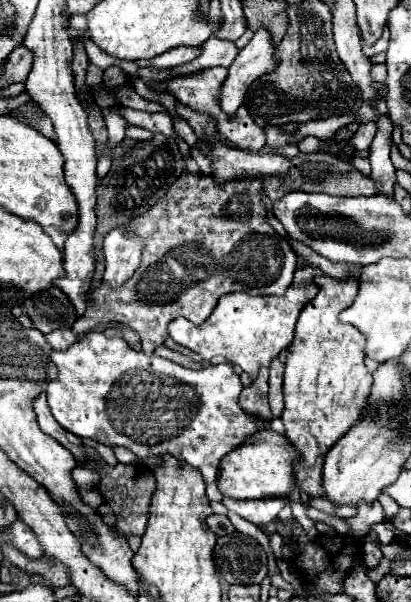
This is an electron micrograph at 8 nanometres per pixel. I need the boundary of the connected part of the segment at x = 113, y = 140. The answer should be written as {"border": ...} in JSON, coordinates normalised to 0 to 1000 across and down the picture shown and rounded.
{"border":[[[253,179],[253,199],[258,199],[258,213],[263,213],[263,243],[258,246],[277,246],[292,239],[292,233],[302,233],[302,213],[307,203],[302,196],[292,196],[277,183]]]}

